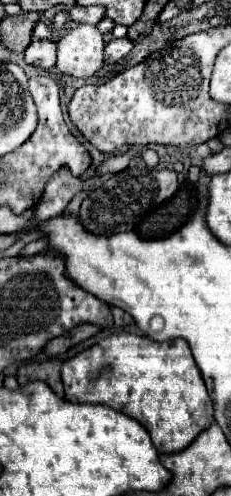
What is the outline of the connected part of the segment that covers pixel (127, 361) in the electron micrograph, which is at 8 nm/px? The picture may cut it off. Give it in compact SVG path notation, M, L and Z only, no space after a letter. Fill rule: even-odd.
M115 333L65 361L61 377L67 401L101 403L133 417L149 431L159 453L183 451L213 423L213 403L183 339L155 343L133 333Z

